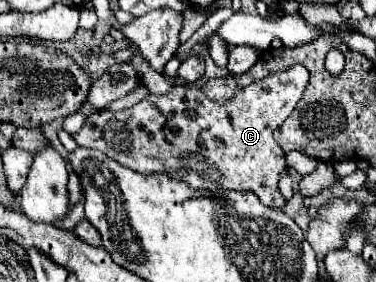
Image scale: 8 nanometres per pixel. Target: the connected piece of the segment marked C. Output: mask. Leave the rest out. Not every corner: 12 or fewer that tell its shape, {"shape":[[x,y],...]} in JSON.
{"shape":[[292,65],[218,105],[196,85],[92,113],[80,147],[284,211],[272,133]]}

